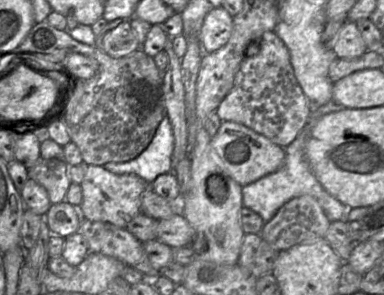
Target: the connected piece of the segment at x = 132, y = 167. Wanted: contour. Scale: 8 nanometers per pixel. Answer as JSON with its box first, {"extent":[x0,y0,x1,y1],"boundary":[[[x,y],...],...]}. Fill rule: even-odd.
{"extent":[103,115,174,184],"boundary":[[[167,115],[161,120],[149,146],[135,159],[106,163],[103,168],[115,174],[134,174],[151,184],[159,175],[172,172],[174,136]]]}

